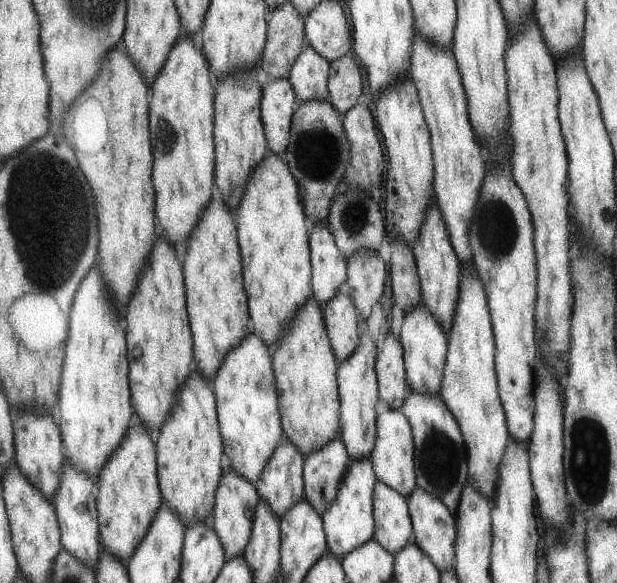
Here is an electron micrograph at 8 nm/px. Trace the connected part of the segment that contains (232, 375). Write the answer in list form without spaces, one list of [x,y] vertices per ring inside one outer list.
[[[249,331],[248,336],[240,339],[240,343],[222,357],[210,384],[216,397],[214,401],[223,452],[232,471],[254,484],[284,437],[277,408],[271,347],[266,347]]]

